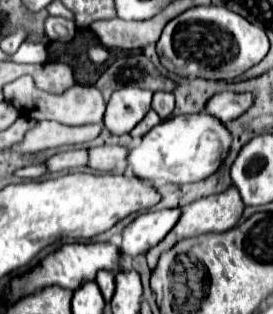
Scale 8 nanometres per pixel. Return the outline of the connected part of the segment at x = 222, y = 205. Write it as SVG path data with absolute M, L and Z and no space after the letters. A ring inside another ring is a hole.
M230 185L226 191L222 191L222 193L218 193L218 195L202 197L202 199L198 199L198 201L194 201L194 203L184 205L184 207L182 207L182 215L180 215L178 223L174 225L174 229L160 241L160 245L150 253L150 257L146 257L150 269L156 267L158 255L160 255L164 249L172 247L176 241L180 241L180 239L184 239L184 237L198 237L198 235L208 233L208 231L210 231L210 233L216 233L216 231L228 231L228 229L232 229L232 227L236 225L238 217L242 215L242 211L244 211L244 203L242 203L240 193L238 193L238 189L236 189L234 185Z

